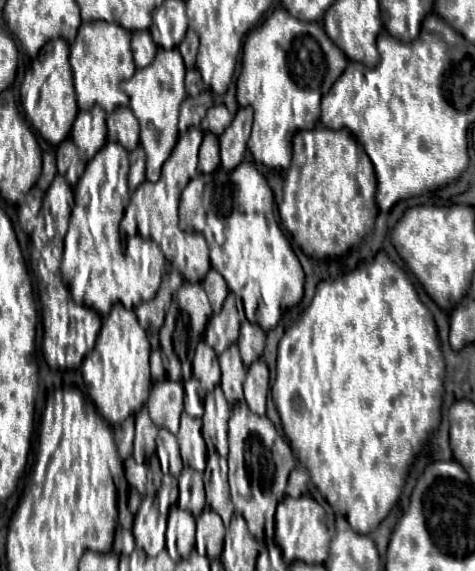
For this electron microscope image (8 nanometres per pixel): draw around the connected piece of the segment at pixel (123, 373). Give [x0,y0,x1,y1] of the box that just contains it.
[81,303,152,423]

